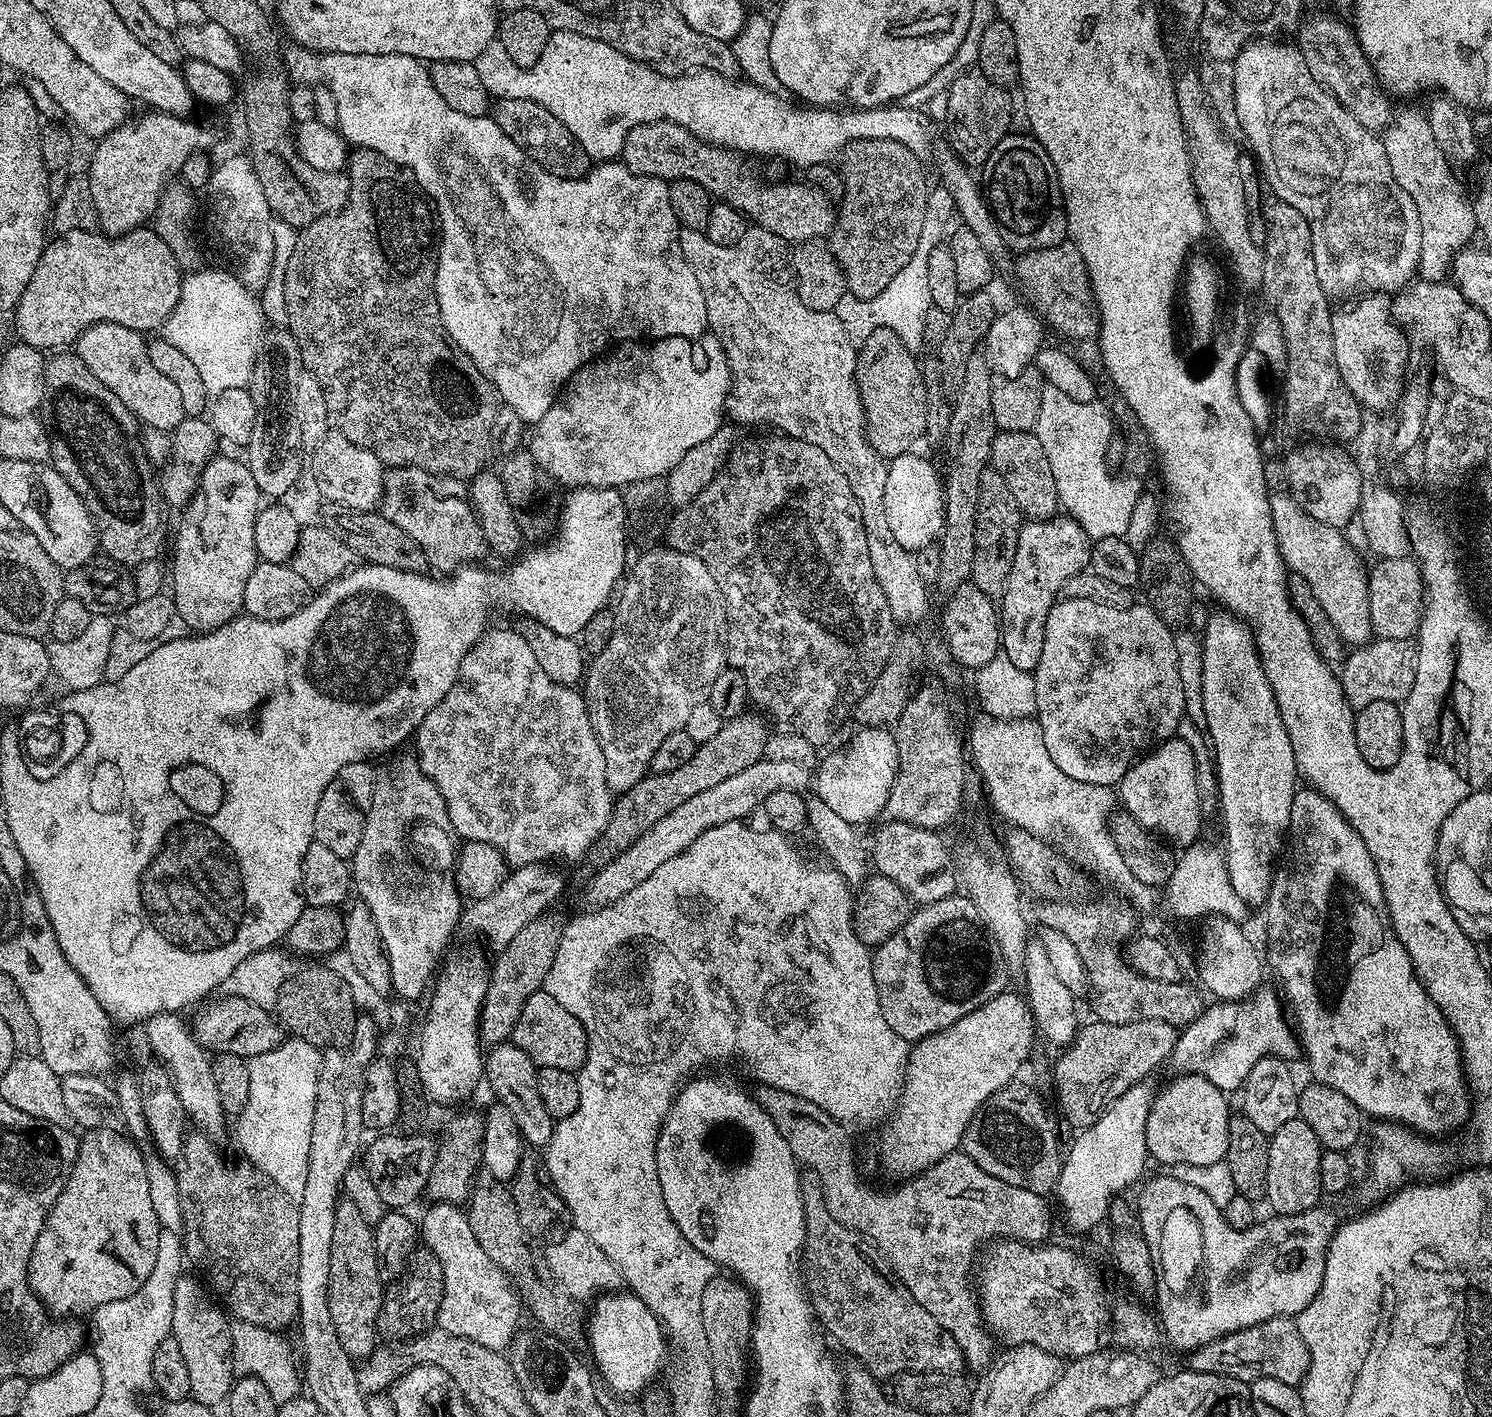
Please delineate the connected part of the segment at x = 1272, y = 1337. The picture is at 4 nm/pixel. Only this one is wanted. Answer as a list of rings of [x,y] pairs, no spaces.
[[[1275,1316],[1258,1326],[1243,1328],[1226,1334],[1206,1346],[1196,1348],[1187,1357],[1187,1367],[1193,1372],[1206,1372],[1229,1376],[1235,1380],[1251,1382],[1259,1376],[1278,1378],[1278,1382],[1303,1384],[1310,1366],[1310,1350],[1298,1334],[1295,1319],[1286,1316]]]

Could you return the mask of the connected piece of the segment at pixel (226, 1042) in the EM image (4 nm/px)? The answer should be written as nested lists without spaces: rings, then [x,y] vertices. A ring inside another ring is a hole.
[[[221,995],[219,998],[209,999],[200,1010],[196,1021],[191,1021],[190,1031],[198,1043],[212,1054],[234,1054],[251,1058],[266,1054],[266,1050],[274,1050],[286,1036],[285,1029],[273,1019],[268,1010],[245,998]]]

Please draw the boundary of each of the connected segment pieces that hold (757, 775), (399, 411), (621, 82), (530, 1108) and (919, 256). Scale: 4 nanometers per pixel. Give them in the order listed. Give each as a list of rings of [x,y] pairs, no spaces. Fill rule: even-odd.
[[[763,759],[754,762],[738,774],[731,775],[718,786],[710,790],[702,790],[692,798],[686,798],[676,810],[670,811],[664,818],[655,822],[636,842],[614,856],[603,867],[597,869],[586,888],[588,906],[605,908],[613,904],[618,898],[624,897],[630,890],[634,890],[641,882],[646,882],[662,862],[670,862],[698,838],[706,830],[714,826],[722,826],[726,822],[743,821],[752,811],[759,809],[778,790],[794,790],[803,793],[804,787],[810,784],[810,769],[798,766],[798,762],[774,762]]]
[[[356,146],[349,151],[346,175],[350,182],[350,194],[343,208],[310,222],[295,233],[297,246],[295,256],[292,256],[291,268],[288,268],[287,302],[292,327],[295,329],[292,337],[298,342],[305,369],[312,372],[314,378],[318,378],[318,386],[322,386],[331,427],[350,438],[354,446],[370,449],[385,466],[426,470],[433,478],[453,476],[456,480],[471,481],[485,467],[484,459],[490,453],[498,397],[496,387],[482,375],[478,366],[474,366],[474,362],[451,340],[444,329],[436,297],[438,220],[434,215],[433,205],[420,185],[413,180],[409,169],[401,168],[390,158],[369,148]]]
[[[553,31],[546,50],[542,50],[542,58],[538,58],[538,62],[534,62],[534,66],[529,68],[510,62],[510,54],[506,54],[499,42],[486,46],[486,50],[482,50],[482,54],[474,63],[478,70],[478,78],[482,78],[482,86],[486,86],[489,97],[502,100],[526,98],[530,102],[538,102],[538,106],[550,110],[550,114],[554,114],[554,118],[558,118],[558,122],[562,122],[562,126],[566,126],[566,130],[574,134],[574,138],[583,146],[584,153],[596,162],[615,161],[626,142],[626,134],[630,134],[634,126],[659,120],[680,124],[699,140],[717,144],[720,148],[730,148],[733,152],[781,156],[782,159],[797,164],[800,170],[807,170],[810,166],[819,164],[831,165],[855,140],[902,142],[902,146],[906,146],[921,158],[927,157],[927,152],[932,148],[932,132],[928,129],[930,124],[923,111],[902,109],[899,106],[857,108],[847,110],[848,112],[811,106],[791,108],[786,101],[779,100],[781,97],[777,93],[768,92],[757,84],[741,82],[739,79],[728,80],[719,72],[689,72],[686,76],[664,76],[650,65],[622,54],[614,46],[577,32]]]
[[[511,1042],[489,1047],[483,1057],[483,1079],[492,1087],[496,1095],[493,1097],[514,1114],[514,1122],[518,1122],[518,1130],[526,1137],[527,1143],[547,1145],[554,1121],[546,1106],[542,1106],[542,1094],[538,1094],[538,1069],[526,1050]]]
[[[928,240],[918,242],[918,250],[914,250],[914,258],[894,274],[894,279],[882,294],[878,294],[869,300],[857,300],[851,294],[845,294],[834,309],[836,316],[842,322],[846,334],[852,339],[852,343],[859,346],[863,344],[874,330],[885,328],[894,330],[902,342],[913,350],[919,349],[919,344],[924,340],[924,327],[928,324],[928,312],[933,311],[932,299],[930,298],[930,282],[927,277],[924,252],[928,252]]]

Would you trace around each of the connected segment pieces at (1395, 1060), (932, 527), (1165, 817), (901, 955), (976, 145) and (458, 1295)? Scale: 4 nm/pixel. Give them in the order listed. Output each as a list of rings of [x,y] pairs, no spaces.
[[[1304,786],[1294,794],[1286,833],[1286,851],[1275,869],[1268,899],[1264,901],[1262,911],[1264,924],[1268,927],[1268,940],[1272,943],[1272,968],[1280,979],[1279,991],[1282,996],[1284,991],[1283,999],[1294,1021],[1294,1031],[1300,1042],[1303,1059],[1308,1059],[1308,1068],[1312,1071],[1311,1079],[1317,1084],[1325,1084],[1338,1090],[1338,1094],[1346,1094],[1346,1098],[1350,1098],[1350,1102],[1354,1102],[1354,1106],[1358,1106],[1365,1117],[1377,1116],[1375,1119],[1380,1122],[1395,1122],[1424,1134],[1436,1134],[1432,1132],[1444,1132],[1447,1128],[1454,1127],[1460,1119],[1463,1121],[1470,1112],[1470,1093],[1464,1074],[1464,1061],[1460,1058],[1460,1043],[1456,1041],[1454,1030],[1446,1022],[1442,1010],[1434,1006],[1434,998],[1430,998],[1424,984],[1416,976],[1410,954],[1406,954],[1406,946],[1402,946],[1394,930],[1386,898],[1382,894],[1382,882],[1378,878],[1376,863],[1374,858],[1370,858],[1370,850],[1366,850],[1366,842],[1362,842],[1358,830],[1354,830],[1354,826],[1346,822],[1338,806],[1334,806],[1330,798],[1326,798],[1315,788]]]
[[[910,451],[891,457],[886,474],[886,522],[890,522],[890,530],[894,533],[896,541],[906,546],[906,550],[913,554],[919,548],[937,543],[941,532],[944,531],[944,485],[941,473],[936,473],[936,468],[927,460],[927,455],[916,455],[915,451]]]
[[[1181,738],[1166,740],[1140,757],[1121,779],[1118,785],[1118,800],[1123,811],[1129,812],[1139,824],[1159,834],[1181,840],[1181,845],[1195,844],[1200,836],[1200,780],[1196,777],[1196,756],[1192,748]]]
[[[953,894],[933,904],[917,907],[906,926],[890,934],[890,938],[886,938],[886,942],[875,949],[872,973],[878,986],[878,998],[882,1006],[882,1018],[886,1018],[886,1026],[890,1026],[894,1034],[909,1042],[954,1026],[958,1018],[966,1018],[966,1014],[978,1010],[978,1006],[1005,992],[1010,979],[1000,948],[984,927],[978,906],[974,906],[974,902],[964,894]]]
[[[969,70],[956,78],[947,93],[949,98],[949,117],[956,123],[956,136],[960,141],[954,149],[955,155],[965,165],[984,165],[988,156],[998,146],[1003,136],[1009,135],[1012,124],[1012,100],[1001,85],[990,82],[986,74],[979,70]]]
[[[447,1202],[431,1206],[433,1208],[424,1217],[419,1217],[418,1236],[423,1247],[434,1254],[444,1275],[444,1293],[440,1309],[434,1314],[435,1323],[450,1334],[478,1342],[478,1346],[504,1352],[518,1332],[516,1323],[520,1320],[520,1308],[522,1312],[518,1293],[494,1258],[478,1246],[478,1238],[474,1238],[474,1230],[470,1230],[467,1211]]]

